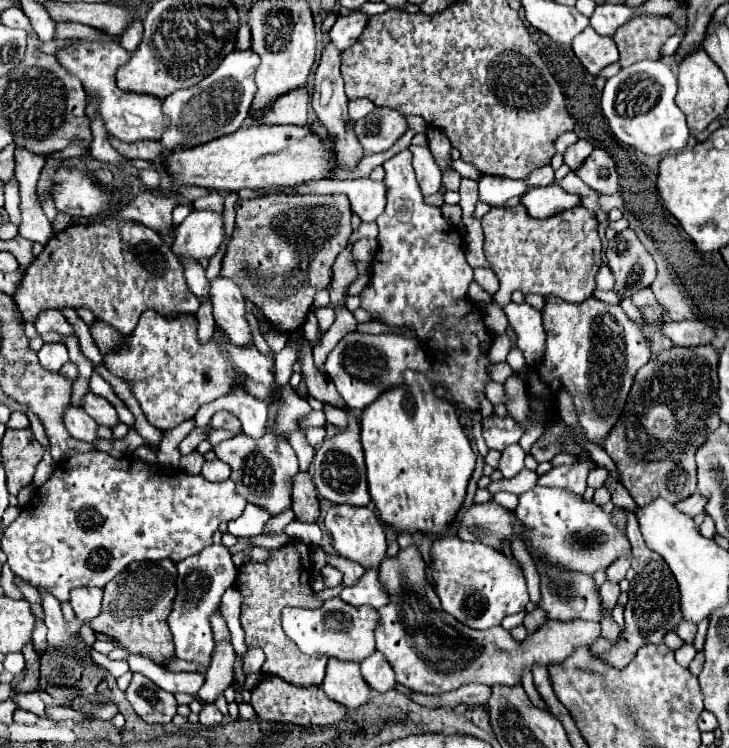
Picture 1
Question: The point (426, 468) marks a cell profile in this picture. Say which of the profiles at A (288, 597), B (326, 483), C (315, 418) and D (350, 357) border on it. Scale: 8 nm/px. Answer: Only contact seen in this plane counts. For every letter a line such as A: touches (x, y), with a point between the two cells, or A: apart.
A: apart
B: touches (364, 460)
C: apart
D: touches (397, 386)

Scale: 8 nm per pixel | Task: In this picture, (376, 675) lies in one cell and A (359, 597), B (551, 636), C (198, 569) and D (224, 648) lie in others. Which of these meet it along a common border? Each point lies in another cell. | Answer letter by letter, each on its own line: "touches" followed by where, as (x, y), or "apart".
A: apart
B: touches (389, 664)
C: apart
D: apart

